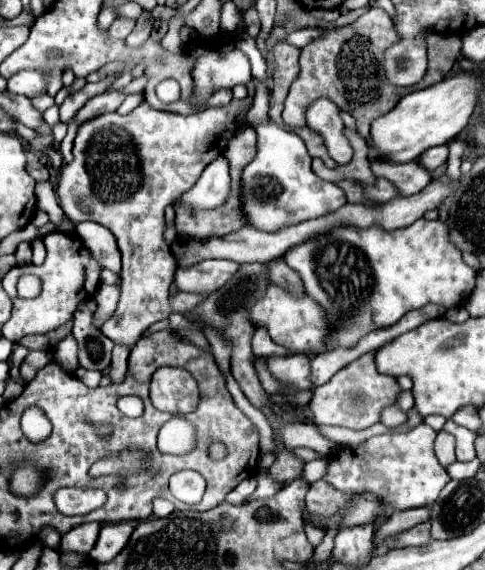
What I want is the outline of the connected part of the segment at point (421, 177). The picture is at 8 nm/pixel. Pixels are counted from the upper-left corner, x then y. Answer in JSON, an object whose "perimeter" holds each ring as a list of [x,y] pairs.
{"perimeter":[[[368,158],[374,176],[382,176],[390,180],[400,196],[412,196],[424,190],[430,184],[430,172],[422,168],[418,162],[408,164],[392,164],[386,160],[372,160]]]}

